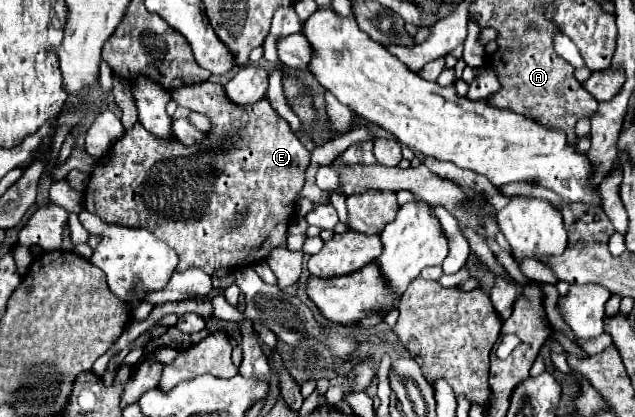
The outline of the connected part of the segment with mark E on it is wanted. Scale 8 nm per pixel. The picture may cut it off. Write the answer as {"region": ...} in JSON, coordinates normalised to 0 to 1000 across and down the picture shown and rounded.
{"region":[[[315,199],[315,204],[302,204],[302,209],[287,209],[277,213],[271,223],[271,237],[280,252],[296,257],[299,266],[312,266],[321,271],[334,285],[334,314],[324,324],[321,343],[312,343],[309,353],[293,353],[287,343],[258,343],[249,333],[239,333],[239,324],[220,300],[214,295],[208,309],[198,314],[198,324],[173,357],[173,362],[154,381],[151,405],[142,420],[139,448],[135,448],[135,468],[132,468],[132,496],[139,506],[145,506],[148,516],[154,516],[157,525],[164,525],[167,535],[189,535],[189,540],[202,540],[202,544],[220,544],[220,549],[233,549],[239,554],[249,573],[258,573],[268,592],[277,597],[277,607],[283,612],[283,640],[280,650],[293,650],[293,645],[318,645],[328,659],[334,659],[340,645],[369,645],[369,640],[384,640],[384,635],[397,635],[406,631],[413,621],[422,616],[422,607],[435,592],[450,592],[450,549],[457,540],[457,525],[466,506],[466,487],[472,482],[472,458],[479,448],[479,420],[482,420],[482,400],[488,391],[488,367],[485,357],[469,338],[469,329],[460,319],[460,309],[454,305],[454,295],[447,285],[441,285],[441,276],[435,266],[428,266],[428,252],[422,247],[422,237],[409,237],[409,247],[400,247],[397,257],[365,257],[356,247],[356,237],[350,233],[350,204],[343,199]]]}

